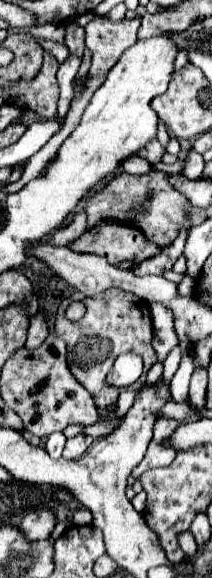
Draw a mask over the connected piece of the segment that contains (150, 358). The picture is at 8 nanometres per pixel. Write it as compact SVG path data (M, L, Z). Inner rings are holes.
M108 288L106 292L100 292L100 296L84 296L82 292L74 292L72 296L64 298L56 314L56 334L68 344L68 366L72 374L94 396L98 408L114 404L120 394L118 388L110 388L106 384L106 374L110 372L114 360L120 354L124 352L142 354L146 366L152 366L156 362L156 354L150 346L152 340L150 308L146 300L140 300L132 292L120 288ZM74 300L82 300L86 304L86 314L78 322L70 322L66 318L66 308Z

